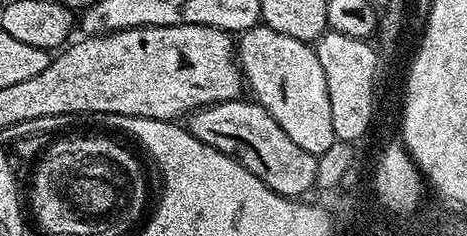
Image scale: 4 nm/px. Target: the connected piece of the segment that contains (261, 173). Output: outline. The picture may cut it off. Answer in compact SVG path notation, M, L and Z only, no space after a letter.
M240 97L200 107L191 112L185 126L197 141L205 141L205 145L213 145L213 149L231 155L249 169L253 177L279 195L303 197L307 190L315 187L316 156L301 149L301 145L297 145L297 141L293 141L277 121L273 121L270 113L250 98Z

